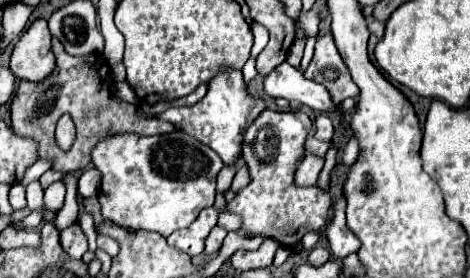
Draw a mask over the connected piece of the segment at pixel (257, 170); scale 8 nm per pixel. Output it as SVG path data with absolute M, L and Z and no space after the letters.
M264 110L258 120L248 126L242 142L242 160L248 164L252 182L228 202L228 210L242 216L244 226L238 230L240 236L268 236L278 240L282 246L292 248L310 230L322 230L328 220L332 206L330 194L318 186L298 188L294 184L294 172L304 156L304 142L312 128L312 120L304 112L274 112Z

